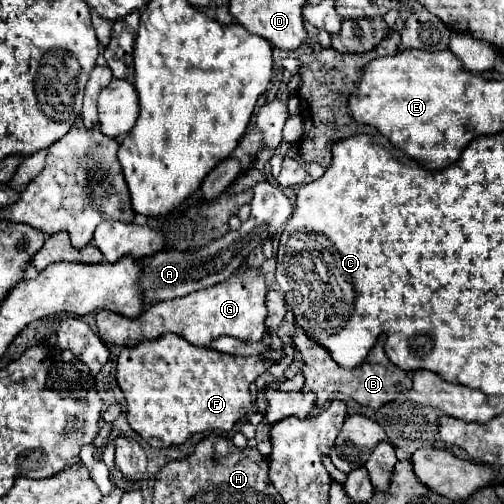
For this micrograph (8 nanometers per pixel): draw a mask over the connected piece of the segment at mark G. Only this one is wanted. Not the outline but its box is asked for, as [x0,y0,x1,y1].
[95,265,267,347]

